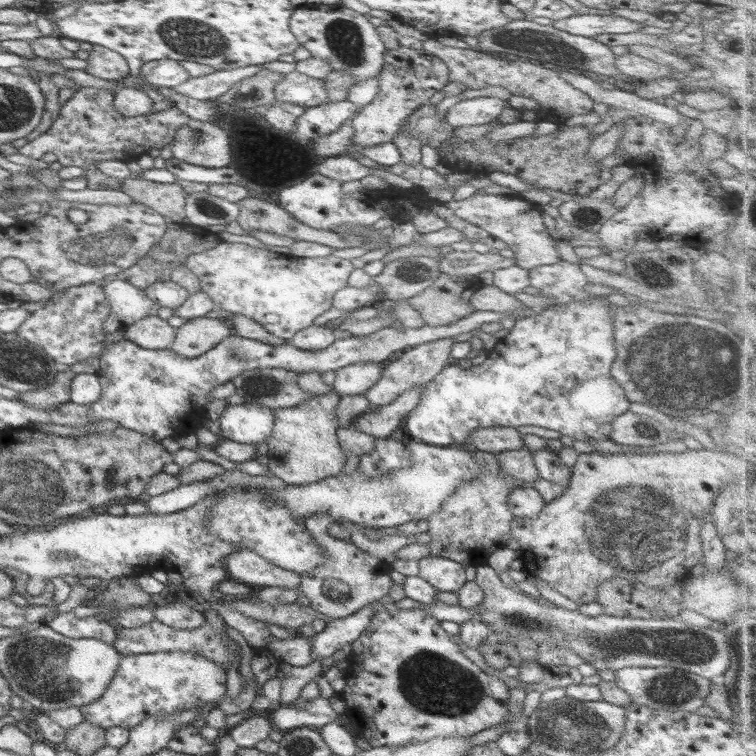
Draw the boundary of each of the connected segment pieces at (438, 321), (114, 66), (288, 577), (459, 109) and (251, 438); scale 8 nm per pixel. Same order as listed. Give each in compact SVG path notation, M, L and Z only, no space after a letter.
M440 273L431 286L407 301L429 327L448 326L475 312L469 297L479 288L477 276L447 276Z
M93 45L86 62L85 74L101 80L118 80L129 73L127 62L107 48Z
M238 550L225 558L224 566L230 579L254 588L297 588L300 576L291 570L276 568L255 552Z
M473 98L471 100L461 100L448 109L443 116L444 122L453 129L463 128L463 126L479 126L487 124L489 120L498 118L501 108L507 108L507 102L497 98Z
M247 400L242 404L227 405L218 420L219 433L236 443L261 443L273 430L273 411Z

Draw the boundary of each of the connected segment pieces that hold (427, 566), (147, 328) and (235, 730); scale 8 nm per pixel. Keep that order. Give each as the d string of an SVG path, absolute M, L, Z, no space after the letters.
M430 555L418 561L417 576L440 592L455 593L466 582L464 569L457 562Z
M156 315L143 317L123 331L125 340L144 349L169 349L176 333Z
M258 713L249 715L239 724L231 727L227 733L238 748L249 748L256 742L268 738L269 731L273 728L267 713Z

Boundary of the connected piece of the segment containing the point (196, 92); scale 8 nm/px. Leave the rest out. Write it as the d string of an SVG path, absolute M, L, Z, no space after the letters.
M247 66L234 70L219 70L213 74L189 77L185 82L174 87L176 94L187 96L199 101L213 101L241 79L250 78L261 71L262 66Z

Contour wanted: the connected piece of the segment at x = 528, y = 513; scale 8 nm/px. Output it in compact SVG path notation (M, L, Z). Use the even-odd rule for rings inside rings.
M518 484L508 493L507 507L512 517L536 518L544 508L544 502L531 484Z

